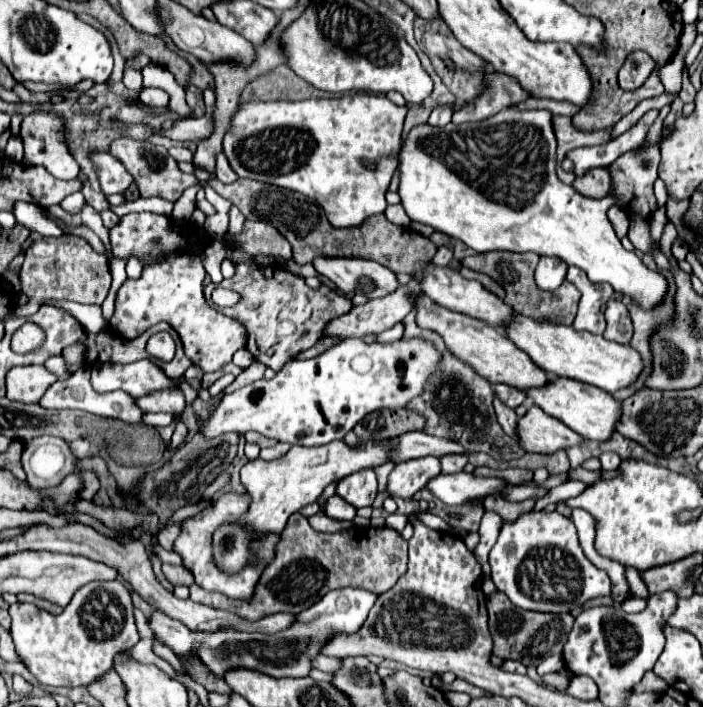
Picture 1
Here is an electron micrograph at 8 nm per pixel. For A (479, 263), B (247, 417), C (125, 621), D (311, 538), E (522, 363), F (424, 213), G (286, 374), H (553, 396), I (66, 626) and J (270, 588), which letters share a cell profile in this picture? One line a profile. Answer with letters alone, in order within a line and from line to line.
A
B G
C I
D J
E
F
H

